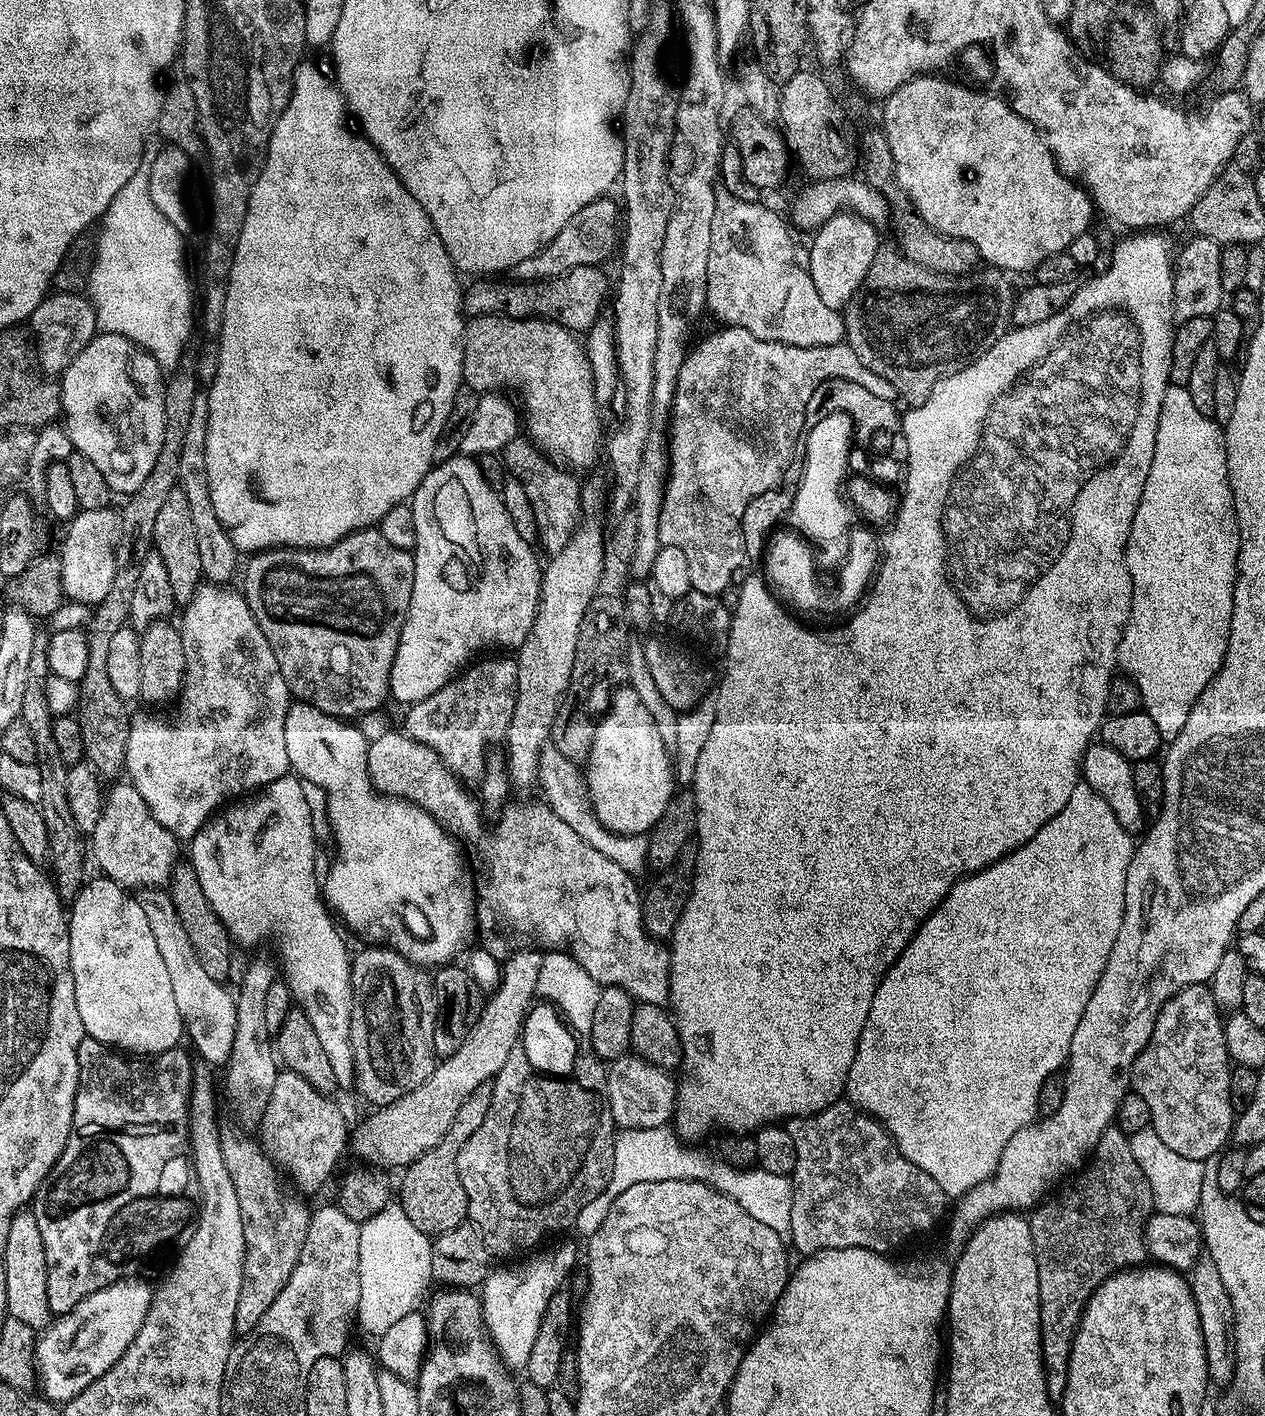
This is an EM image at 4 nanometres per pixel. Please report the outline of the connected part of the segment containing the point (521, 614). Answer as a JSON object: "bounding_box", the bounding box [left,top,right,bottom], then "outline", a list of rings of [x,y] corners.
{"bounding_box":[388,454,542,706],"outline":[[[457,454],[451,456],[446,462],[433,466],[426,474],[426,478],[422,478],[422,482],[416,493],[412,495],[410,503],[414,514],[414,534],[416,535],[416,546],[412,552],[414,586],[410,594],[410,606],[404,619],[398,650],[394,654],[388,682],[391,699],[393,701],[396,699],[398,703],[404,704],[403,706],[414,705],[437,692],[442,686],[446,686],[449,680],[459,676],[465,668],[469,667],[473,658],[481,655],[479,652],[483,648],[496,648],[492,650],[519,649],[526,634],[530,634],[530,626],[534,626],[534,614],[538,610],[538,602],[540,601],[540,577],[542,575],[541,561],[536,561],[536,556],[532,553],[533,545],[524,540],[522,534],[518,534],[518,530],[514,530],[514,522],[510,522],[510,514],[506,514],[506,506],[502,502],[499,491],[491,488],[475,459]]]}

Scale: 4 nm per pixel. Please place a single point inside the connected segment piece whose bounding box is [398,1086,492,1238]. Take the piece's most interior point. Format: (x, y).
(431, 1193)

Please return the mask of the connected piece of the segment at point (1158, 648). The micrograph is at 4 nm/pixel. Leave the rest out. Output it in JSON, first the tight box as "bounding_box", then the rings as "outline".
{"bounding_box":[1116,387,1240,742],"outline":[[[1169,387],[1162,398],[1162,414],[1158,414],[1158,438],[1154,438],[1154,462],[1150,462],[1150,478],[1146,478],[1146,486],[1142,490],[1142,498],[1138,502],[1138,510],[1134,510],[1134,522],[1130,526],[1130,538],[1126,542],[1124,561],[1126,570],[1130,570],[1132,583],[1132,605],[1120,645],[1116,651],[1116,663],[1119,671],[1131,676],[1142,694],[1143,711],[1154,718],[1154,726],[1158,726],[1161,741],[1170,742],[1186,726],[1186,718],[1198,702],[1202,690],[1216,677],[1224,661],[1228,635],[1230,634],[1230,618],[1234,610],[1234,586],[1236,585],[1236,563],[1240,549],[1240,531],[1236,521],[1236,511],[1232,505],[1232,491],[1228,481],[1226,466],[1226,445],[1221,425],[1212,416],[1202,414],[1194,407],[1187,388]]]}

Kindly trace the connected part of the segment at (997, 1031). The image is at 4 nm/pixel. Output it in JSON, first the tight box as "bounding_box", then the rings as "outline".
{"bounding_box":[847,804,1134,1198],"outline":[[[1072,804],[1062,806],[1062,810],[1054,814],[1054,818],[1050,818],[1050,822],[1046,822],[1046,826],[1042,826],[1042,830],[1038,830],[1030,842],[1018,846],[1018,850],[1006,854],[981,872],[963,876],[948,891],[943,902],[917,928],[906,950],[902,950],[900,957],[880,979],[866,1026],[862,1026],[862,1034],[858,1038],[854,1062],[850,1062],[847,1099],[859,1111],[873,1116],[892,1135],[898,1150],[902,1150],[902,1154],[906,1154],[906,1158],[910,1158],[918,1170],[926,1170],[926,1174],[930,1174],[930,1178],[942,1186],[945,1196],[949,1198],[964,1196],[971,1188],[991,1178],[1002,1158],[1002,1150],[1006,1150],[1006,1142],[1010,1142],[1018,1130],[1037,1119],[1036,1107],[1042,1082],[1067,1065],[1074,1030],[1078,1030],[1078,1022],[1082,1022],[1086,1002],[1090,1002],[1090,994],[1094,994],[1094,986],[1098,986],[1098,978],[1102,978],[1102,970],[1106,970],[1106,958],[1110,958],[1114,938],[1118,938],[1118,929],[1122,927],[1122,914],[1126,906],[1126,870],[1134,851],[1133,837],[1112,812],[1073,810]]]}

